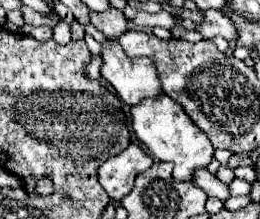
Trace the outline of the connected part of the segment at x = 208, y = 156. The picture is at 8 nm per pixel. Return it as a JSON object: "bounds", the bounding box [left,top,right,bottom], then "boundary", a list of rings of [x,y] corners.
{"bounds":[132,95,214,181],"boundary":[[[158,95],[156,99],[142,99],[138,105],[132,107],[132,129],[136,137],[146,145],[146,149],[158,161],[174,163],[174,179],[176,181],[190,181],[196,167],[208,167],[212,161],[214,149],[204,131],[200,131],[192,119],[184,113],[184,109],[172,101],[168,95]]]}

